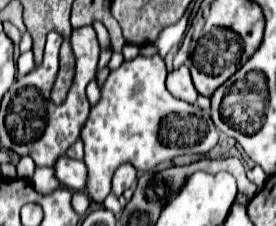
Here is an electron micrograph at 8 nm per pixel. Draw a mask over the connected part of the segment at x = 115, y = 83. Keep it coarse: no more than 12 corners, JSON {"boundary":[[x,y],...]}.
{"boundary":[[161,56],[113,70],[81,132],[87,194],[113,172],[207,154],[219,130]]}

